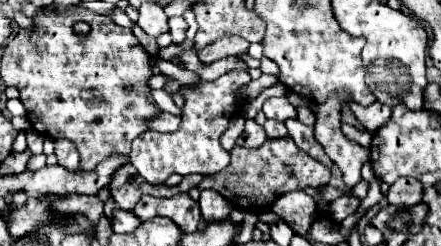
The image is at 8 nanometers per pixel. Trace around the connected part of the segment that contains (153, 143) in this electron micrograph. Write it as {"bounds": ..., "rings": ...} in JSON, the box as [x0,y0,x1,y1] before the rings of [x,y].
{"bounds":[130,70,250,184],"rings":[[[230,70],[214,82],[198,82],[196,86],[182,86],[180,94],[184,96],[182,106],[182,124],[174,134],[158,134],[146,130],[132,142],[130,164],[146,178],[150,184],[164,184],[170,174],[216,174],[230,164],[230,153],[222,148],[220,136],[228,128],[228,122],[238,114],[238,94],[236,90],[242,84],[248,84],[250,76],[246,70]]]}

